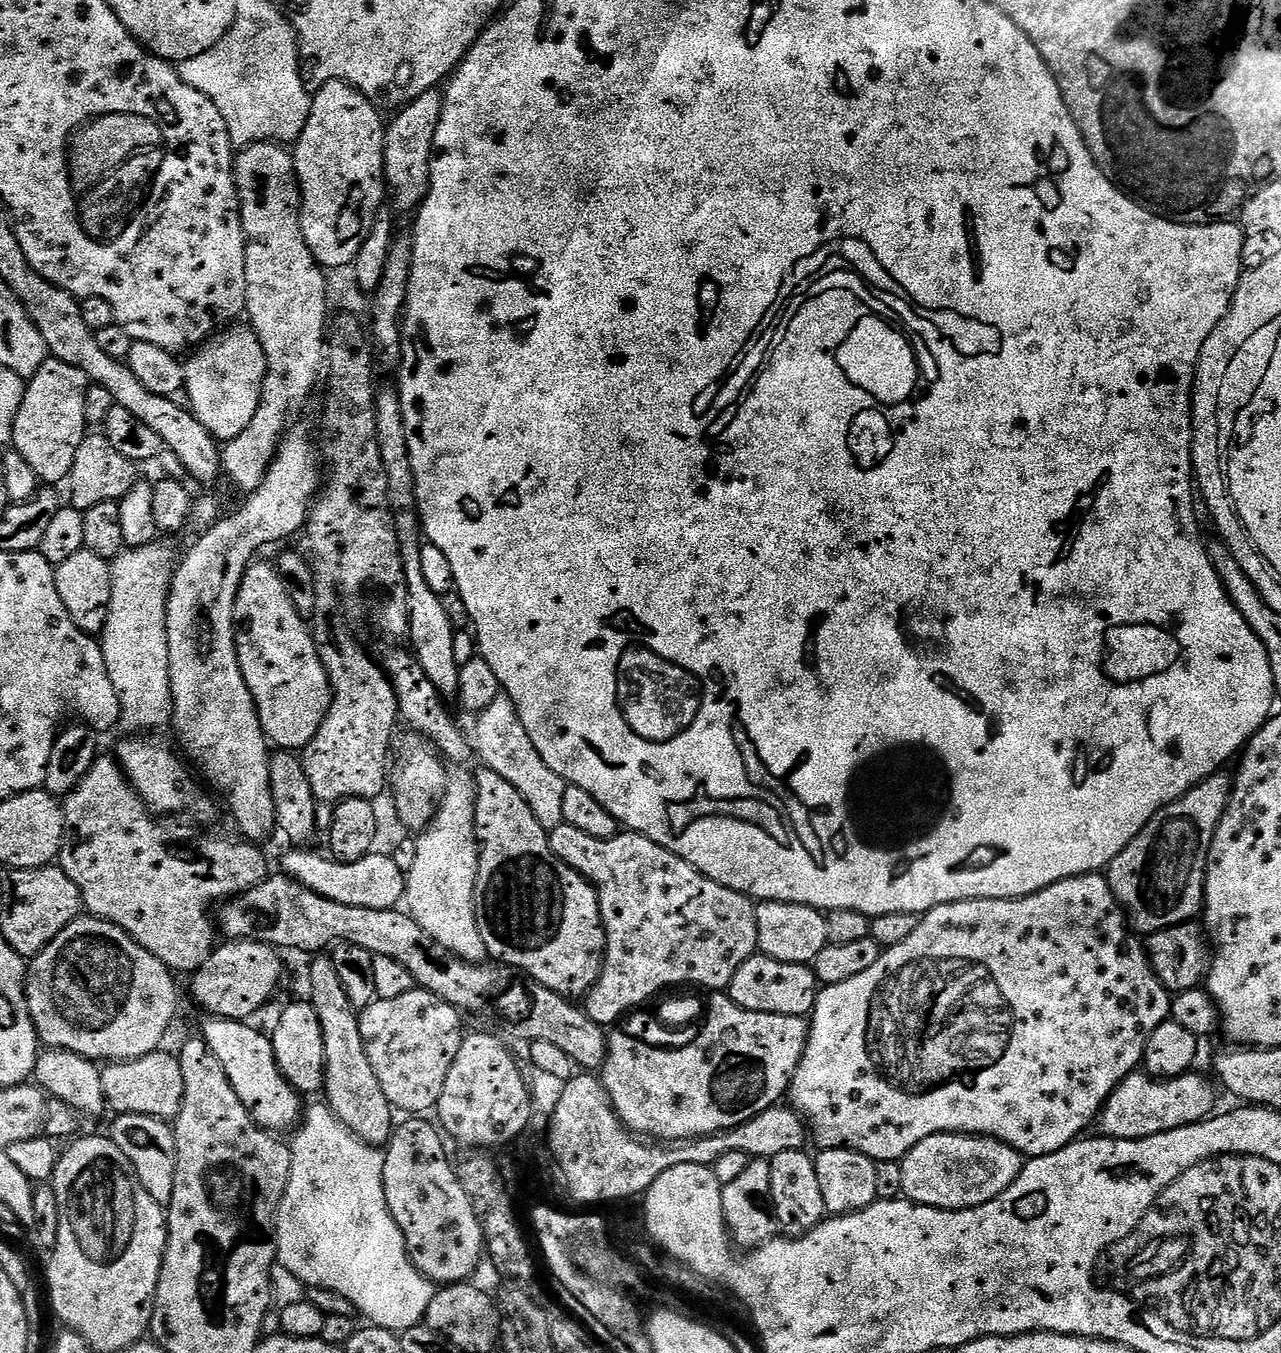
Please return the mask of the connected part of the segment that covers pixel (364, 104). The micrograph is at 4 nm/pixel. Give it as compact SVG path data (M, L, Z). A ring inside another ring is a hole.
M330 80L317 88L308 121L292 152L302 193L300 225L317 265L347 269L365 240L366 226L377 215L380 199L386 196L386 124L376 113L377 105L343 80Z

